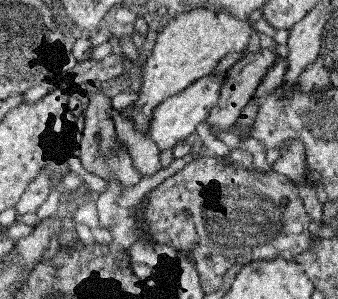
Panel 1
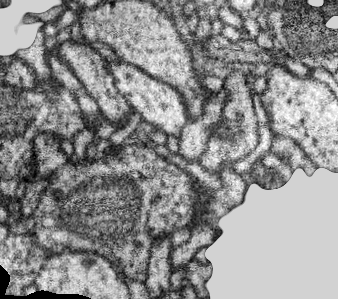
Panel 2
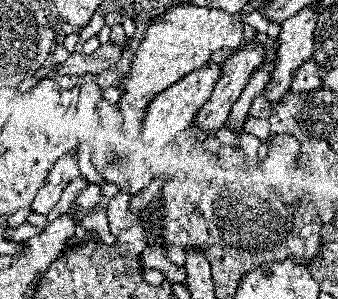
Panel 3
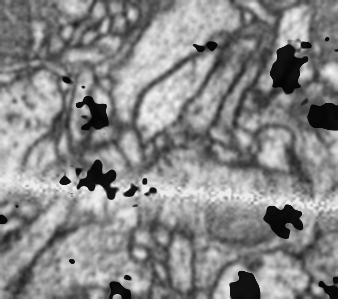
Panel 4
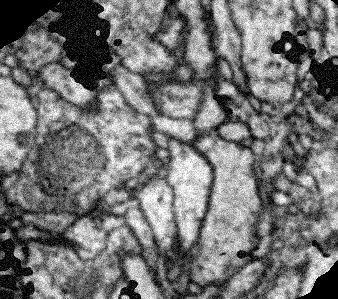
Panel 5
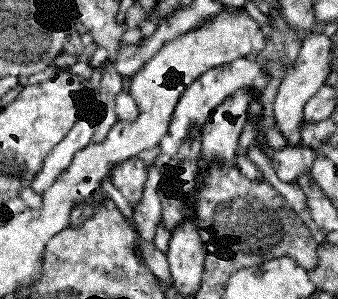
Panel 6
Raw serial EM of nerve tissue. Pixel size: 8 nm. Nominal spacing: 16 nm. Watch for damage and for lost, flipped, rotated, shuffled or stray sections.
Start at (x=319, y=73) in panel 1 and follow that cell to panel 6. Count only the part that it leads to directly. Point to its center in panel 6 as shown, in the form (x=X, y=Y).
(x=321, y=107)

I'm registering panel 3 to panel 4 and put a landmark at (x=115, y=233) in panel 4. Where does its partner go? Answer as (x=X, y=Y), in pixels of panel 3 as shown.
(x=123, y=255)

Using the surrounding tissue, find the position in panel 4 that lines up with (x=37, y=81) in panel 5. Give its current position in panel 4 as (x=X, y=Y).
(x=195, y=288)

